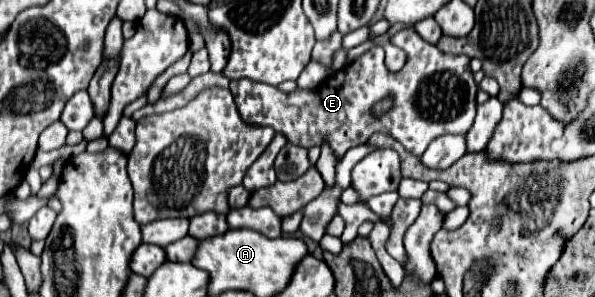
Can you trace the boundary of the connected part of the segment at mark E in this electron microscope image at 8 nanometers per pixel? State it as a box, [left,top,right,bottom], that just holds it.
[230,28,478,160]

